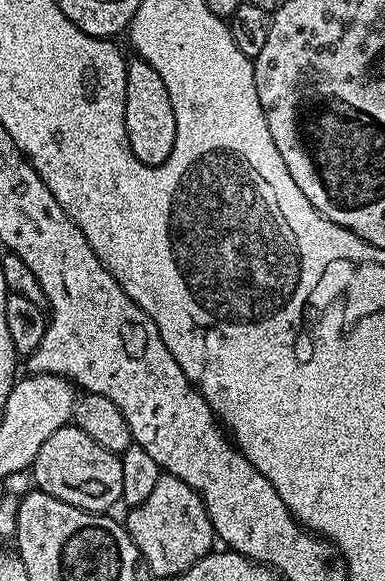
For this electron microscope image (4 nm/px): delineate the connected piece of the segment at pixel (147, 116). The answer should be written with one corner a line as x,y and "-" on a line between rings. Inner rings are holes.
134,56
126,63
126,95
124,96
124,128
128,132
128,144
136,152
136,160
149,166
164,164
166,155
176,144
176,112
160,80
160,72
144,59

